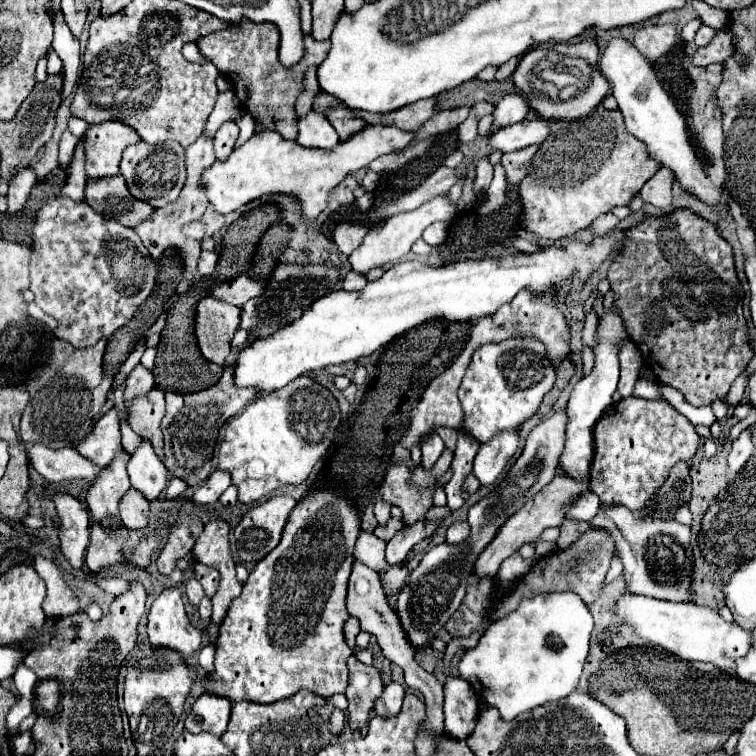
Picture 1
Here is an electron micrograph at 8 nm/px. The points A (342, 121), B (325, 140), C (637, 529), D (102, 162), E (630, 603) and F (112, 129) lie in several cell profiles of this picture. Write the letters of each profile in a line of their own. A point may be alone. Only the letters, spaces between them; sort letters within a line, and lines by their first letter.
A
B
C
D F
E

